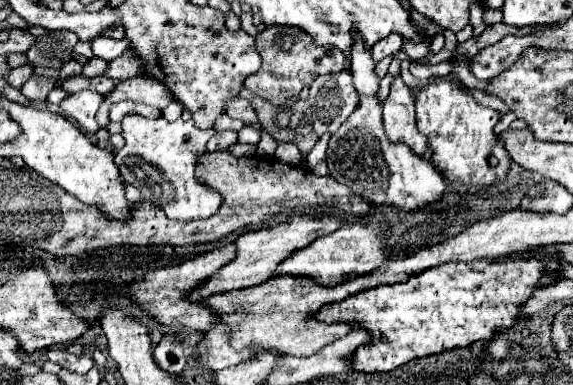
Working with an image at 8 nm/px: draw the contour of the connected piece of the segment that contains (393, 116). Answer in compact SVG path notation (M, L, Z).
M401 76L393 80L391 94L383 102L383 126L391 142L407 144L417 156L423 156L427 138L417 132L415 124L415 96L403 84Z

